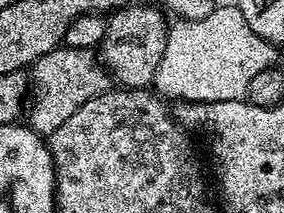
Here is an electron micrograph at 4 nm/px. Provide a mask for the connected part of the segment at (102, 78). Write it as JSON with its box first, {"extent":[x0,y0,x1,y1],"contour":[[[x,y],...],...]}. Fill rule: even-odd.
{"extent":[28,47,112,134],"contour":[[[59,47],[48,51],[48,55],[40,55],[40,59],[32,66],[32,100],[28,105],[28,124],[35,133],[52,134],[56,127],[60,127],[60,123],[64,123],[64,119],[68,119],[68,115],[84,107],[88,99],[104,95],[111,87],[112,78],[93,48]]]}

